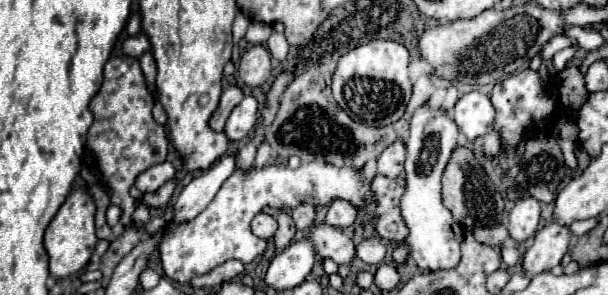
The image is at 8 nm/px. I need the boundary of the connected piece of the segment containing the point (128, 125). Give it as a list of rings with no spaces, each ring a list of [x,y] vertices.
[[[111,57],[105,63],[105,81],[101,91],[91,99],[91,113],[95,117],[87,133],[87,147],[97,157],[97,169],[111,187],[111,203],[123,209],[123,225],[131,225],[133,197],[129,189],[135,179],[151,165],[163,163],[167,157],[167,135],[165,127],[157,125],[151,117],[151,107],[155,103],[153,91],[147,87],[139,61],[133,57]]]

